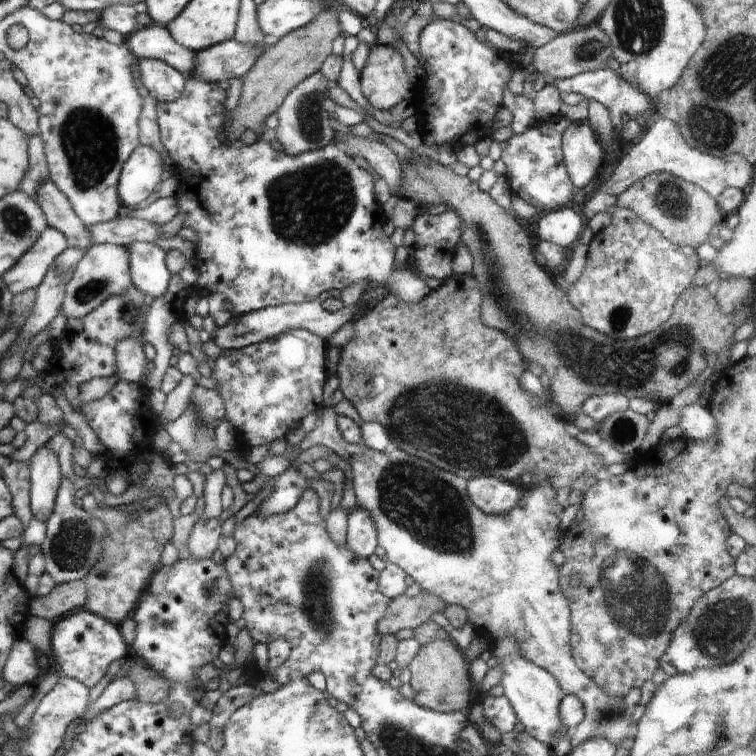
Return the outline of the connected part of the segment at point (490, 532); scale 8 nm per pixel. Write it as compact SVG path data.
M332 408L321 409L324 412L324 416L318 419L316 426L312 432L306 433L305 439L302 440L299 445L302 450L307 450L312 446L320 445L326 446L326 448L332 450L333 456L336 456L344 465L350 470L350 477L352 478L352 484L354 486L354 494L356 494L357 504L366 508L370 512L372 520L374 520L375 527L377 528L377 542L381 553L383 553L386 561L390 561L392 564L401 568L408 576L414 578L416 584L420 586L421 592L424 594L434 594L436 598L440 598L444 604L450 606L460 606L466 610L467 622L473 624L476 628L476 624L480 626L480 630L486 630L486 635L493 635L495 638L498 636L512 636L518 644L518 652L522 658L526 658L528 662L532 662L534 666L543 668L546 672L549 672L556 678L560 688L564 694L574 694L580 702L582 702L582 708L584 708L584 718L582 722L575 726L570 731L570 742L573 748L576 748L582 742L590 740L590 738L604 738L608 740L610 744L620 745L626 738L633 738L637 731L637 725L630 720L632 710L626 708L624 699L622 696L610 696L604 688L600 688L592 678L588 678L584 672L576 666L572 656L572 648L570 646L570 631L572 630L571 624L571 610L568 599L562 594L559 580L559 569L552 560L552 552L559 550L559 544L561 541L562 530L559 529L560 514L564 508L556 500L556 489L550 484L544 481L539 485L534 485L527 489L524 496L518 500L518 504L514 504L510 510L502 512L502 514L482 514L482 511L468 498L468 494L464 494L466 490L466 480L464 478L458 478L456 474L452 472L444 472L440 468L436 467L430 462L418 458L416 456L410 456L406 451L396 448L392 452L375 451L368 448L366 445L360 446L360 444L350 444L347 440L342 438L339 433L338 426L336 426L336 416Z

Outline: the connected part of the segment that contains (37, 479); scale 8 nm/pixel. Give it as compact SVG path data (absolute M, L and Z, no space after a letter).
M44 445L30 457L30 506L32 516L46 522L56 504L56 495L61 483L60 462L56 452Z

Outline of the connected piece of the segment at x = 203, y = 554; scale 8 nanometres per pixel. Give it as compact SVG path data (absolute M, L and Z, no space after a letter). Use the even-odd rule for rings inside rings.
M219 515L210 518L198 518L190 530L188 547L194 558L210 558L216 549L222 536L223 520Z

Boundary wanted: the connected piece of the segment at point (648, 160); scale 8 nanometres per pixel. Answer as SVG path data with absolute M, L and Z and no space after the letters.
M658 116L654 124L635 141L634 146L626 152L625 156L619 159L610 179L599 184L597 192L617 197L624 190L628 190L634 182L660 171L669 172L685 181L697 184L714 199L718 198L725 188L734 186L744 190L750 184L754 172L752 172L752 165L744 156L737 154L712 156L696 148L690 148L681 136L680 130L672 120Z

